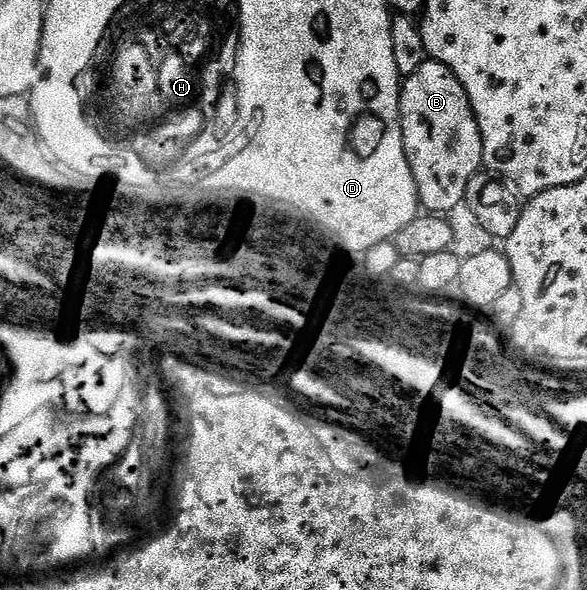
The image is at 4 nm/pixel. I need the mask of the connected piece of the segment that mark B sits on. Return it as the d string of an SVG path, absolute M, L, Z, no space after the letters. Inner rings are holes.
M427 60L420 64L420 68L416 68L416 72L405 75L401 83L398 119L402 121L404 152L408 156L408 164L416 180L416 192L421 209L431 214L449 215L449 210L461 207L465 203L472 176L476 176L483 169L480 124L468 100L468 92L444 63Z

